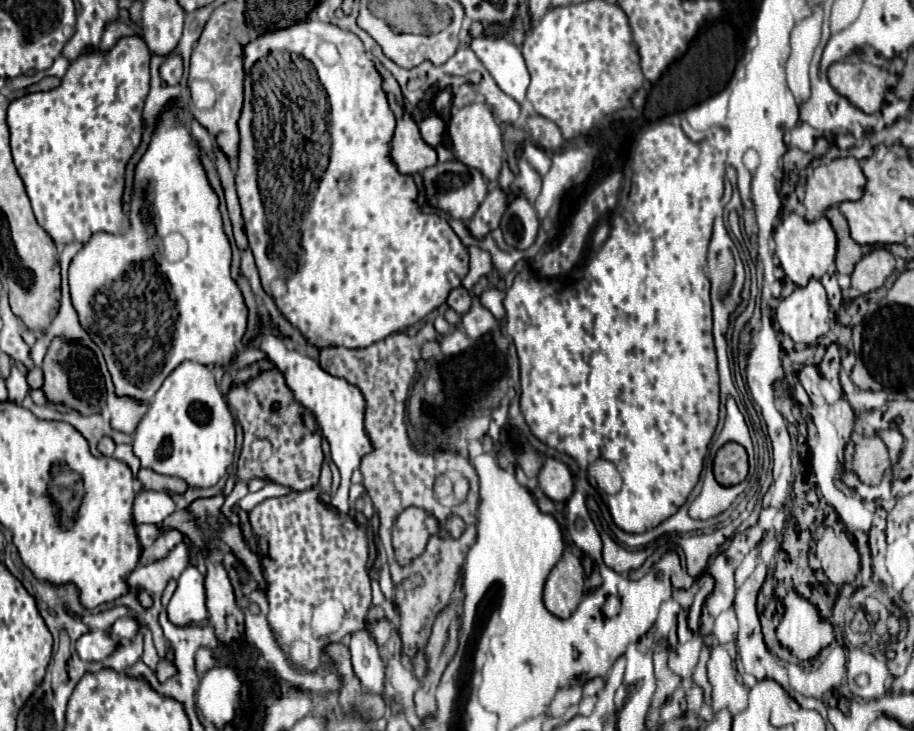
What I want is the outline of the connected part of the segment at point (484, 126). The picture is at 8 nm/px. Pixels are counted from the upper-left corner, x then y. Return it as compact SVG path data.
M472 102L460 110L456 110L456 114L450 120L448 126L452 144L454 144L454 152L456 158L460 162L464 162L466 166L478 168L486 180L496 180L500 174L500 166L502 166L502 130L490 110L488 104L484 102Z

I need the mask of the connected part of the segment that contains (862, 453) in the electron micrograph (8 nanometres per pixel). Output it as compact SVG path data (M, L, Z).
M870 436L870 438L862 438L856 444L852 464L854 464L854 472L858 474L858 478L864 484L870 484L870 486L880 484L880 480L888 468L888 462L890 462L888 448L882 442L882 438Z

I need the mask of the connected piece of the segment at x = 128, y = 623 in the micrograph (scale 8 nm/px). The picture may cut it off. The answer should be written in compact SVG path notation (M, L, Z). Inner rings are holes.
M124 618L124 620L116 620L112 626L112 636L118 638L120 642L128 642L132 640L132 636L136 636L136 632L142 628L142 622L138 618Z

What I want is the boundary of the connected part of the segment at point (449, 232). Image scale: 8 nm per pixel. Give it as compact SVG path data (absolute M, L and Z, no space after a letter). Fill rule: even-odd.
M308 20L300 26L290 26L284 30L262 34L256 42L250 42L244 48L244 108L238 120L240 146L238 146L238 172L236 172L236 192L244 216L244 232L250 242L250 250L256 258L256 266L262 278L262 288L270 294L282 312L282 316L306 338L310 346L318 350L328 346L346 346L346 348L366 348L374 342L388 338L390 334L404 332L408 326L426 318L432 310L440 308L450 290L462 286L464 276L468 274L470 254L468 248L460 242L452 226L436 216L422 214L416 198L418 186L412 176L400 174L396 164L390 158L390 142L396 128L396 118L388 106L386 92L382 88L382 76L376 70L376 62L366 54L358 36L348 30L336 28L328 22ZM348 176L348 182L340 178Z

